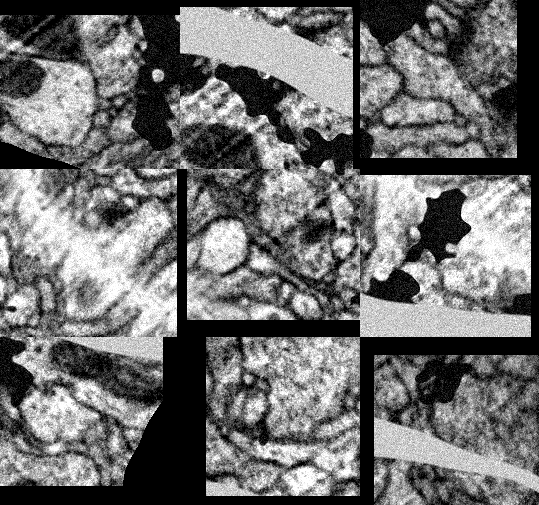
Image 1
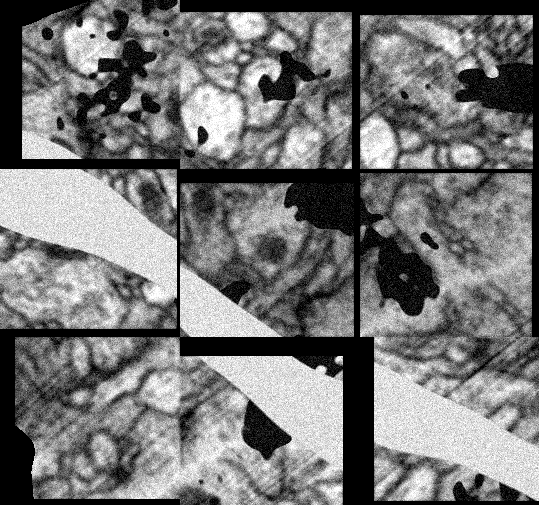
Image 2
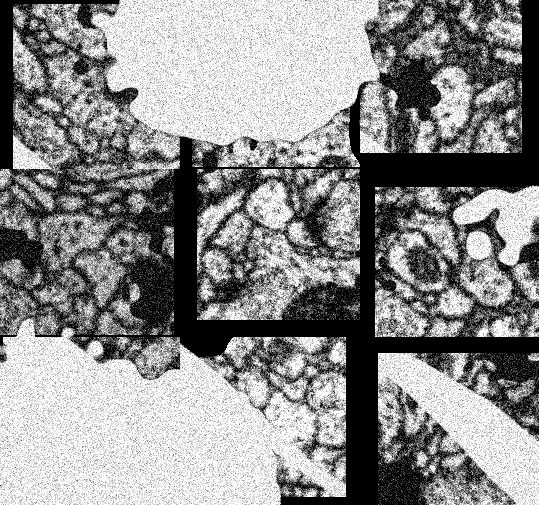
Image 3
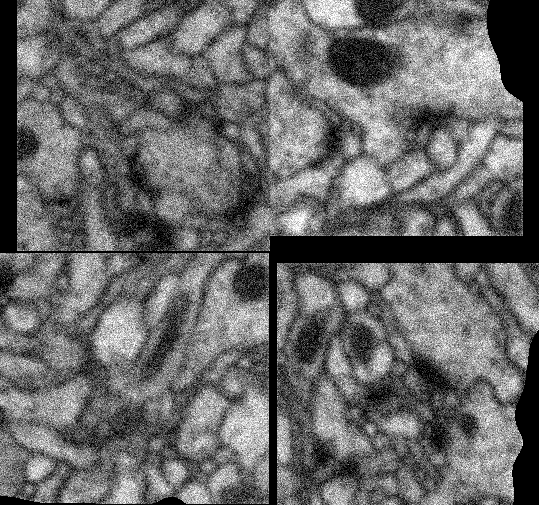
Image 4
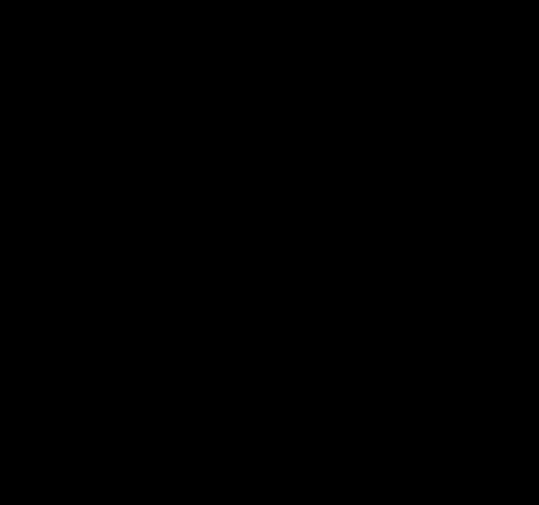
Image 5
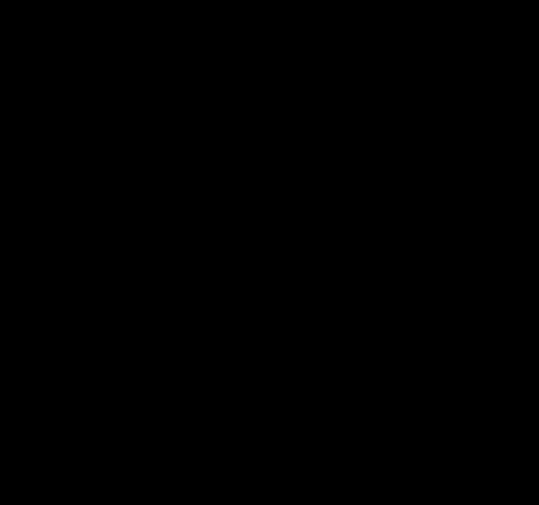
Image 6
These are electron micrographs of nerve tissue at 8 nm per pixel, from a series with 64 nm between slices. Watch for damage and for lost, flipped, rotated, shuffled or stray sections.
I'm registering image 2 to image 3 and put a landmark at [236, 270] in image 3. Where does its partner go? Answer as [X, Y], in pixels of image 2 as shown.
[124, 453]

